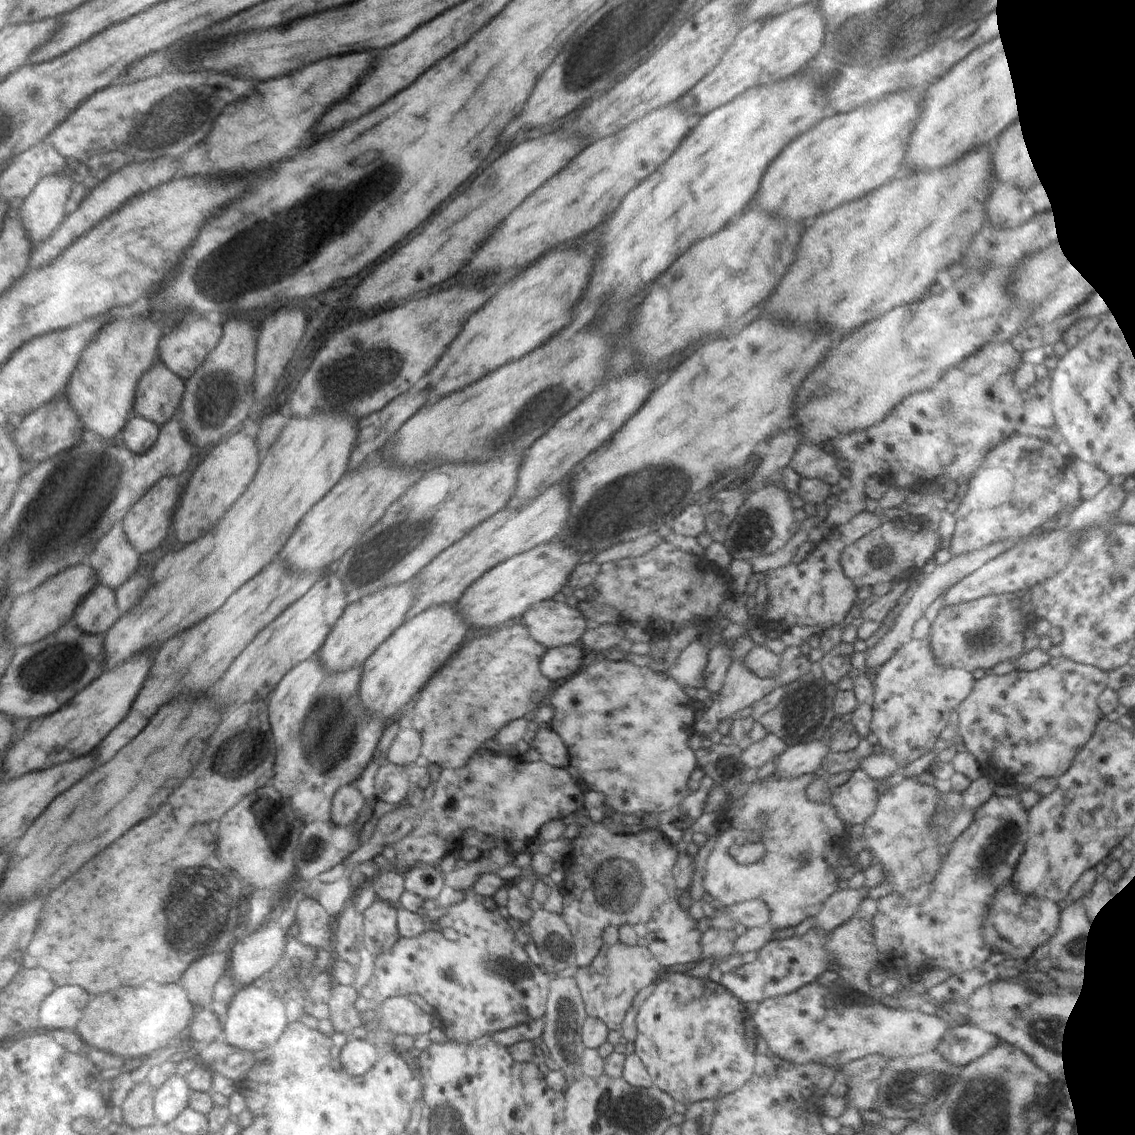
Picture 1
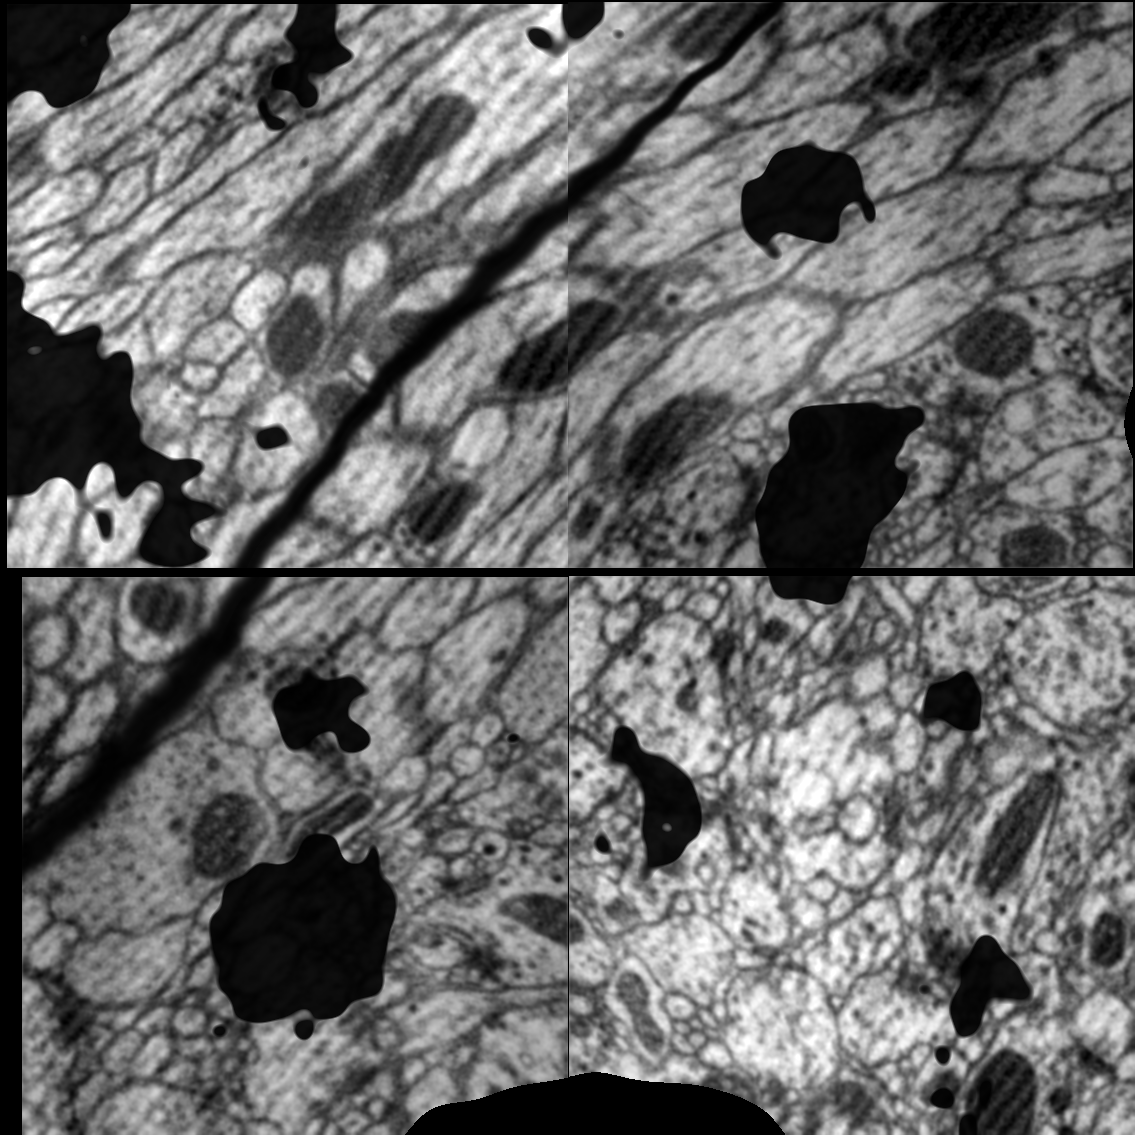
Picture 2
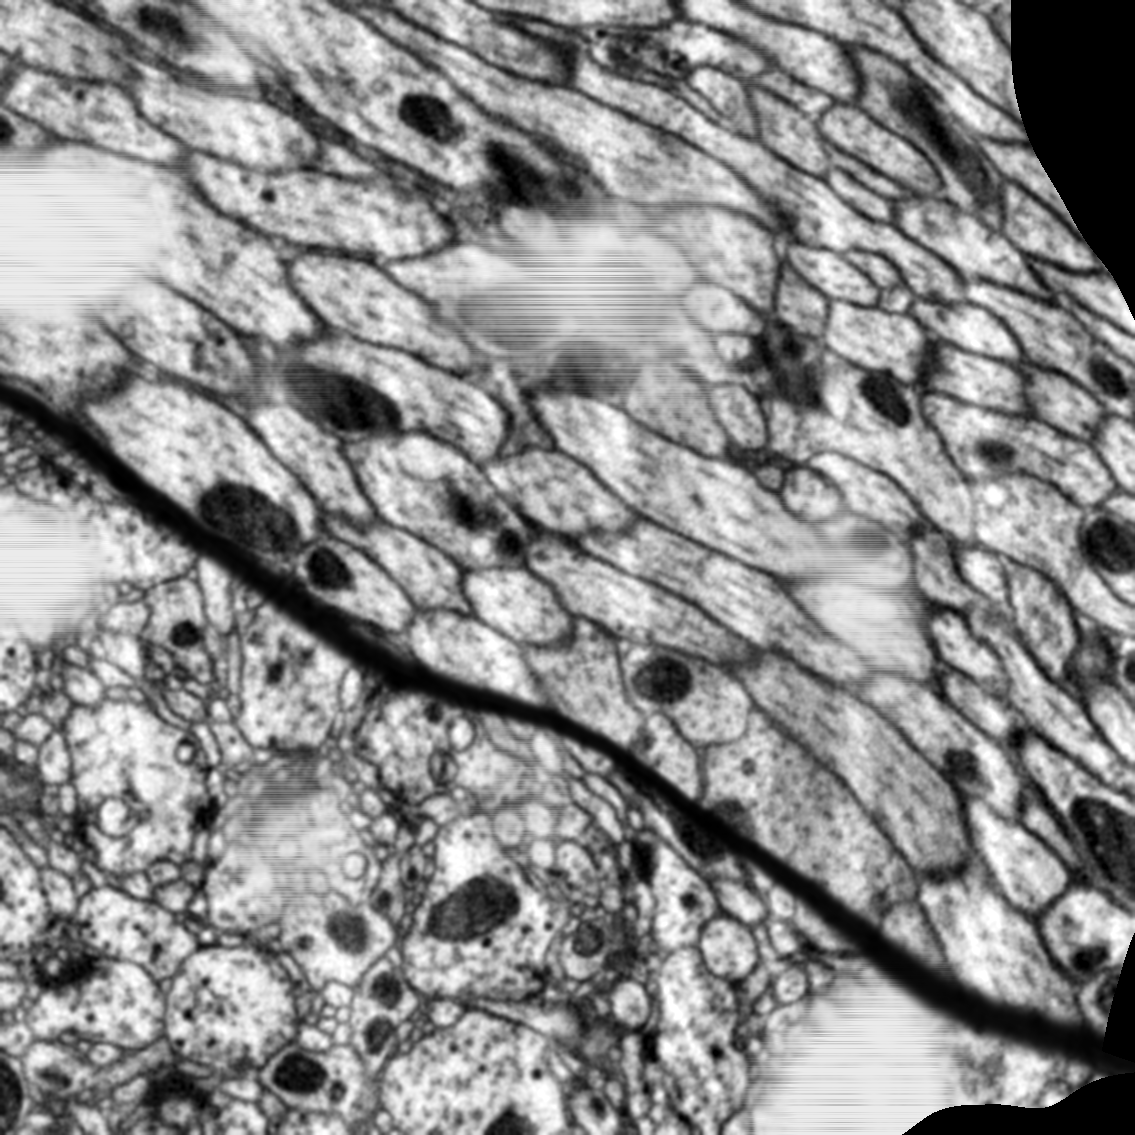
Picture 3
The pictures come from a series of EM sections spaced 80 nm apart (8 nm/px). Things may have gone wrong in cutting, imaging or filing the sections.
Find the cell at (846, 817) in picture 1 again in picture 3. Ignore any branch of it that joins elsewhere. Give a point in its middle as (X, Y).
(54, 762)

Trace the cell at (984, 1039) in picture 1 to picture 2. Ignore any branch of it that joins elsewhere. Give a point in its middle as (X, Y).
(973, 1041)

